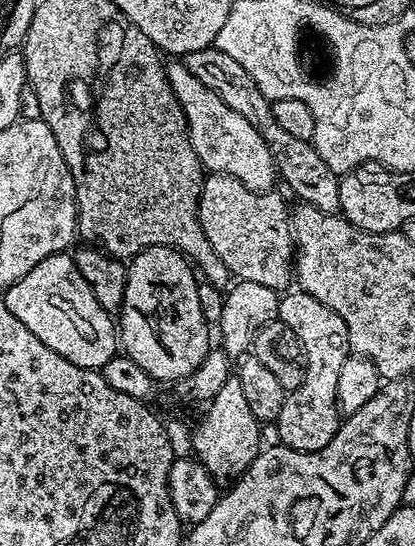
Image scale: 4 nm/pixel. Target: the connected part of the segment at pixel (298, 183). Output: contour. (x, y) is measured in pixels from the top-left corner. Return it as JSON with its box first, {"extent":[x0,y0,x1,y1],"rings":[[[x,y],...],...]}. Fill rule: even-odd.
{"extent":[184,46,339,213],"rings":[[[211,46],[204,50],[192,50],[184,58],[184,63],[187,70],[197,80],[204,82],[204,86],[208,86],[208,90],[212,90],[212,94],[220,94],[220,98],[224,98],[225,104],[232,106],[232,110],[236,110],[236,114],[244,117],[251,126],[256,126],[257,132],[260,133],[260,138],[264,138],[264,142],[268,142],[268,150],[272,150],[274,165],[278,167],[281,183],[286,183],[299,196],[297,199],[301,203],[316,206],[316,210],[324,210],[325,212],[337,213],[339,211],[339,173],[334,172],[332,166],[328,166],[328,162],[324,162],[324,158],[320,158],[320,154],[316,151],[311,141],[296,138],[294,135],[288,134],[288,130],[283,130],[280,127],[280,122],[276,122],[276,118],[272,114],[272,101],[264,94],[260,94],[260,86],[256,86],[256,81],[252,79],[252,74],[248,74],[248,70],[244,70],[244,66],[240,66],[240,62],[236,62],[236,58],[224,54],[224,50]]]}

